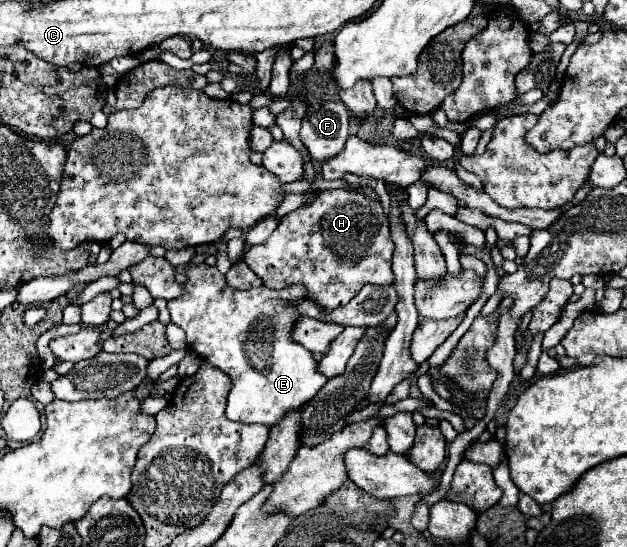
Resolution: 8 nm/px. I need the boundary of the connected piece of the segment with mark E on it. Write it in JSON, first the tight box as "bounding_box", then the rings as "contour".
{"bounding_box":[168,263,328,427],"contour":[[[190,263],[186,267],[184,293],[178,299],[168,301],[168,311],[172,323],[184,329],[188,347],[192,347],[202,359],[222,369],[232,379],[232,391],[228,395],[228,407],[226,407],[226,417],[230,421],[264,423],[272,427],[288,411],[306,405],[328,381],[328,377],[318,371],[318,363],[312,357],[312,353],[290,339],[292,329],[300,317],[296,303],[306,299],[304,293],[306,293],[304,285],[292,285],[284,289],[268,289],[262,285],[258,289],[238,291],[228,287],[226,277],[216,267],[210,267],[206,263]]]}

